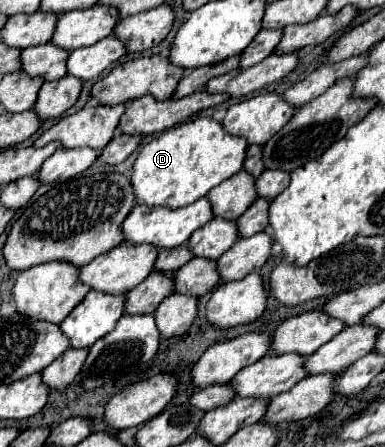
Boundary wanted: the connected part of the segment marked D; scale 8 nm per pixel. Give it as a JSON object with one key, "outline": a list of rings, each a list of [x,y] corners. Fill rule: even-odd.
{"outline":[[[197,117],[163,131],[151,139],[133,165],[133,189],[145,205],[163,205],[177,209],[205,197],[213,187],[243,169],[247,139],[231,135],[211,117]]]}

